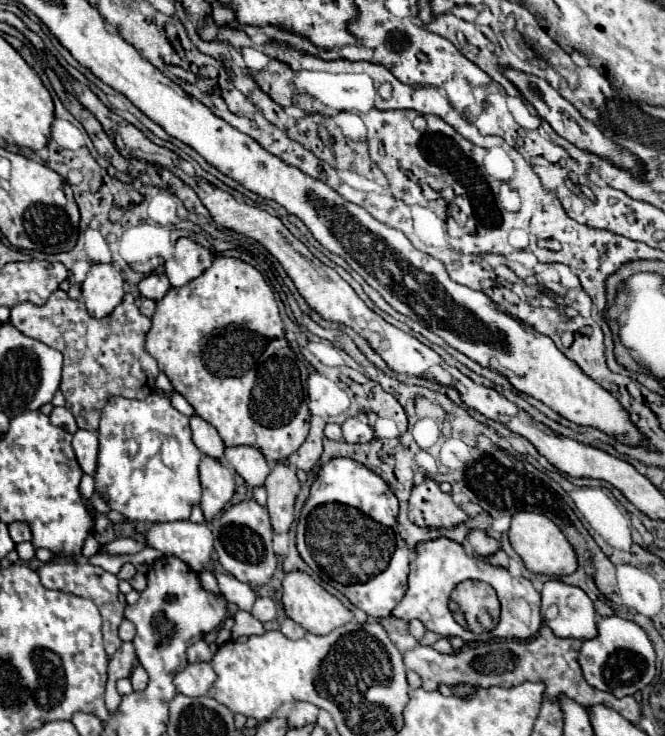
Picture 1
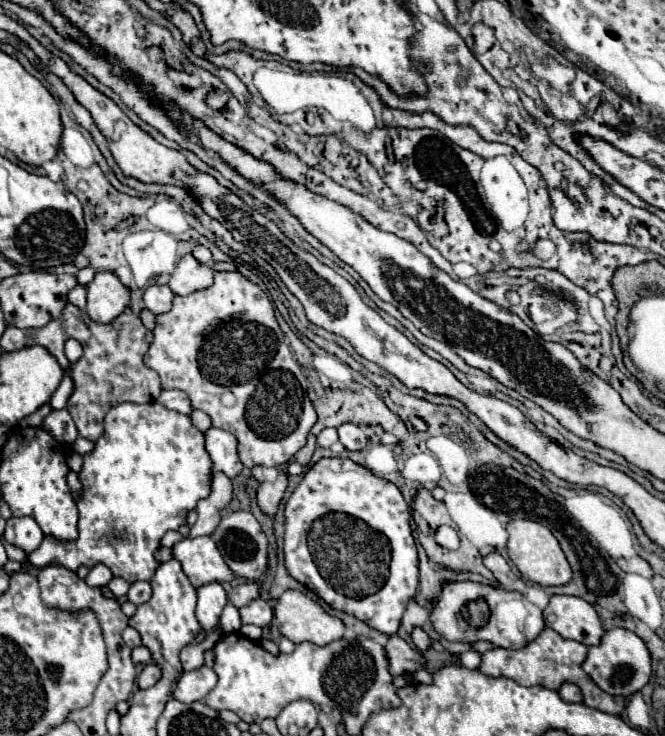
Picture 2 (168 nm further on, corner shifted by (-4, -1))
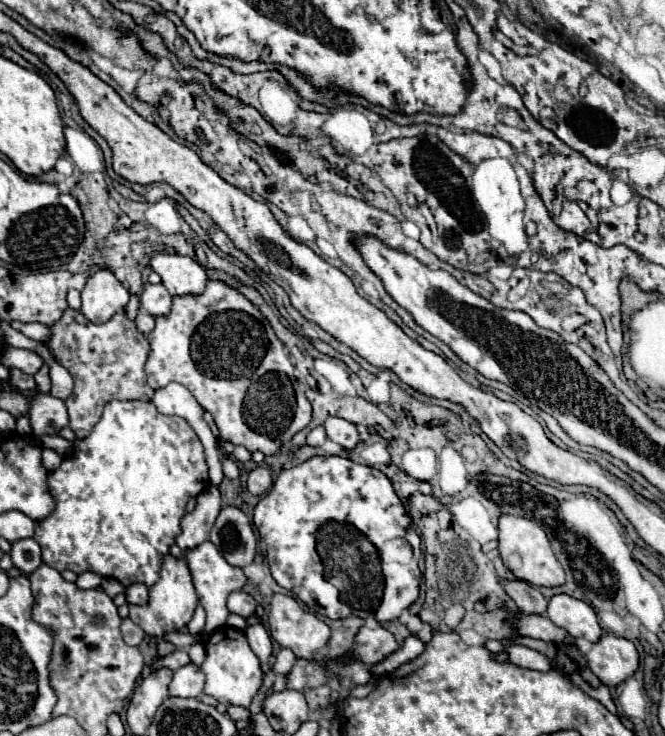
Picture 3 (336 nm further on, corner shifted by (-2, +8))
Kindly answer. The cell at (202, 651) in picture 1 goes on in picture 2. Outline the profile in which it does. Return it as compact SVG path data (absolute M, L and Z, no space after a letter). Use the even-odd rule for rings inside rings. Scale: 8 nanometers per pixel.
M210 632L202 642L194 644L194 646L186 646L182 648L180 652L180 662L182 662L182 668L188 672L188 670L196 670L204 664L204 650L210 650L218 640L218 632Z

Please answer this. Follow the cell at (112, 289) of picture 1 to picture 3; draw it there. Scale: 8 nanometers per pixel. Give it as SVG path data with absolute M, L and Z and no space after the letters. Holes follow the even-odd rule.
M100 269L88 277L82 289L82 313L92 323L106 323L114 313L128 305L128 289L114 277L112 271Z

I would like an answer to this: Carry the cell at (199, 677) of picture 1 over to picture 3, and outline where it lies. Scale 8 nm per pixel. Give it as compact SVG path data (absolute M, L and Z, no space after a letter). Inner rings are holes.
M188 663L182 669L174 671L174 679L170 683L170 695L174 697L200 697L204 689L204 673L198 665Z

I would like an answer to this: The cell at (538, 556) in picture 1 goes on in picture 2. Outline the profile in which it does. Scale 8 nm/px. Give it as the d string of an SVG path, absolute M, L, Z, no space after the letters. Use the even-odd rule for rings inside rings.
M512 520L506 526L508 530L508 558L514 562L514 566L518 568L518 572L540 586L562 586L568 584L572 580L572 570L570 564L564 556L564 552L560 550L558 540L552 536L552 532L542 526L540 522L532 522L532 520Z

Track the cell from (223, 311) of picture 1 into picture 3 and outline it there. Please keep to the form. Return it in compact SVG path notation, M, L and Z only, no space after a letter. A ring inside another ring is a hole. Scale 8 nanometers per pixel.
M210 279L204 293L174 297L170 313L156 319L156 327L148 335L148 341L148 385L152 389L164 387L172 381L184 385L196 397L196 401L214 415L220 437L232 441L234 445L246 447L250 453L262 451L264 455L276 455L312 419L312 405L306 395L302 395L302 387L298 399L294 365L286 347L282 341L278 341L272 325L252 301L224 281Z

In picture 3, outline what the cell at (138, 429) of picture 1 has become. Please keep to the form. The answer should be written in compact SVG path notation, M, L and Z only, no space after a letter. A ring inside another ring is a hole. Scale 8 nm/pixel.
M110 401L104 407L102 419L92 429L92 433L88 437L76 441L72 453L68 457L64 457L62 465L48 475L48 485L50 485L52 497L56 499L56 509L54 509L52 515L48 515L46 519L36 523L36 533L34 533L34 539L42 547L42 561L48 563L50 567L58 569L58 571L64 571L64 569L70 569L74 573L94 571L102 577L114 577L122 585L130 585L134 581L140 581L140 583L146 583L150 587L158 581L162 557L168 553L170 545L174 543L174 537L180 533L180 519L186 513L184 507L186 507L188 499L202 493L210 485L210 479L208 479L208 465L206 465L206 459L204 459L202 441L198 439L194 429L190 429L188 421L182 421L182 417L168 417L168 415L158 413L152 401Z

